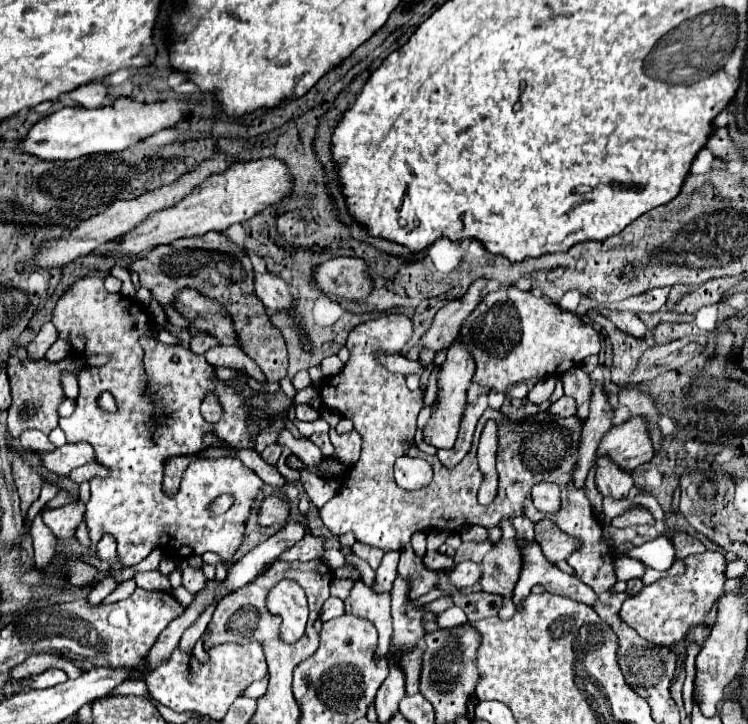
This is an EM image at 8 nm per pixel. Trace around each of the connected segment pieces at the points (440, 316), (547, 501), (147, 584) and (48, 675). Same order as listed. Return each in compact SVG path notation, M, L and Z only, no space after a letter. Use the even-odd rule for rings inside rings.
M480 277L470 285L470 289L466 291L464 297L448 301L444 307L440 307L432 321L430 331L422 337L420 345L408 351L408 359L417 361L422 347L430 347L434 351L448 347L458 337L458 331L460 331L462 323L466 321L466 317L480 305L482 291L486 285L488 285L488 279Z
M540 483L532 489L532 501L542 513L560 511L560 487L556 483Z
M150 571L150 573L136 573L134 575L134 581L138 587L144 587L144 589L160 589L160 591L170 591L170 583L168 583L168 577L162 575L160 571Z
M48 669L40 675L26 679L26 685L30 685L32 689L48 689L48 687L54 687L54 685L64 683L64 681L68 681L68 675L62 669Z

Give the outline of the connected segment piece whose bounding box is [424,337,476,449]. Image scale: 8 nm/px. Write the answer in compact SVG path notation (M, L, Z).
M458 337L450 347L448 347L448 357L440 369L440 379L438 379L438 397L440 397L440 405L438 409L432 413L430 421L424 427L424 441L434 445L434 447L454 447L456 443L456 435L458 435L458 425L460 425L460 415L464 411L466 405L466 389L468 383L472 381L472 375L476 371L476 363L474 357L468 349L468 345Z

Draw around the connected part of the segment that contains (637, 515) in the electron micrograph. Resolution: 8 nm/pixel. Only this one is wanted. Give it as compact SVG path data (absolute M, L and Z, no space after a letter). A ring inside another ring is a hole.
M630 507L628 511L624 511L620 517L612 519L612 527L628 527L628 525L654 525L654 515L648 509L642 507Z

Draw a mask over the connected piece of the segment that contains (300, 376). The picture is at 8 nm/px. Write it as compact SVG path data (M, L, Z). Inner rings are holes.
M306 370L299 371L292 380L293 386L301 391L308 386L318 389L318 385L314 384Z

